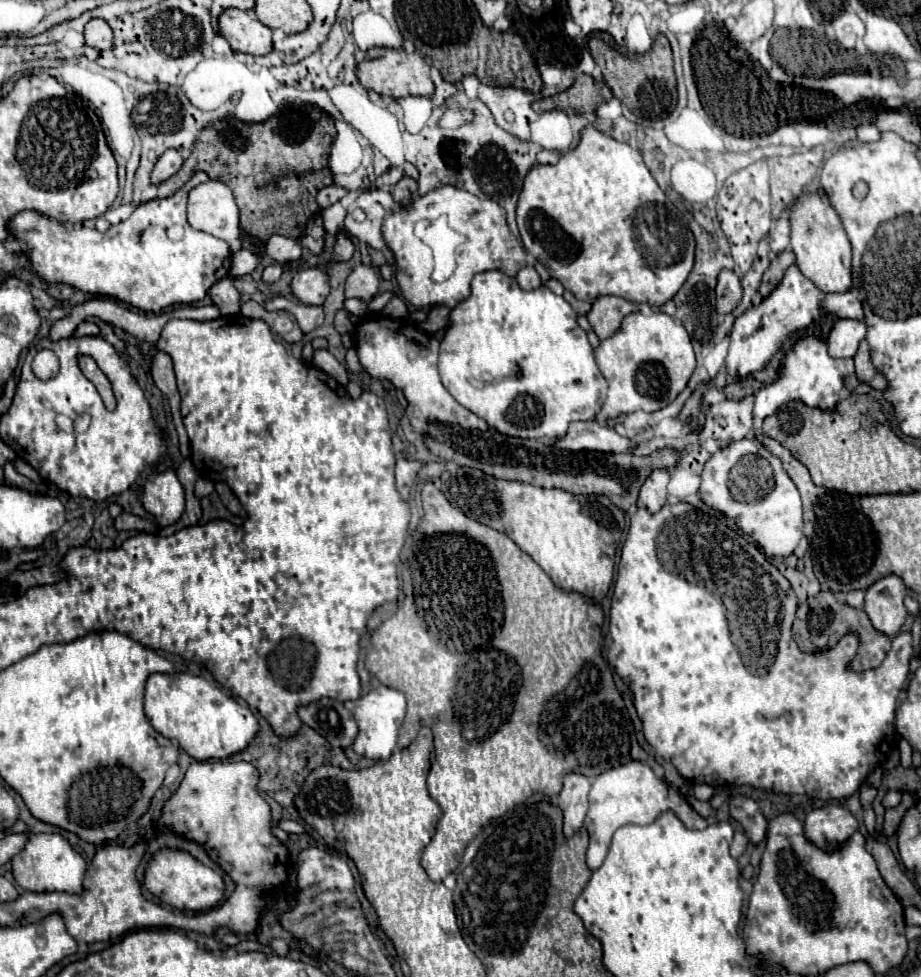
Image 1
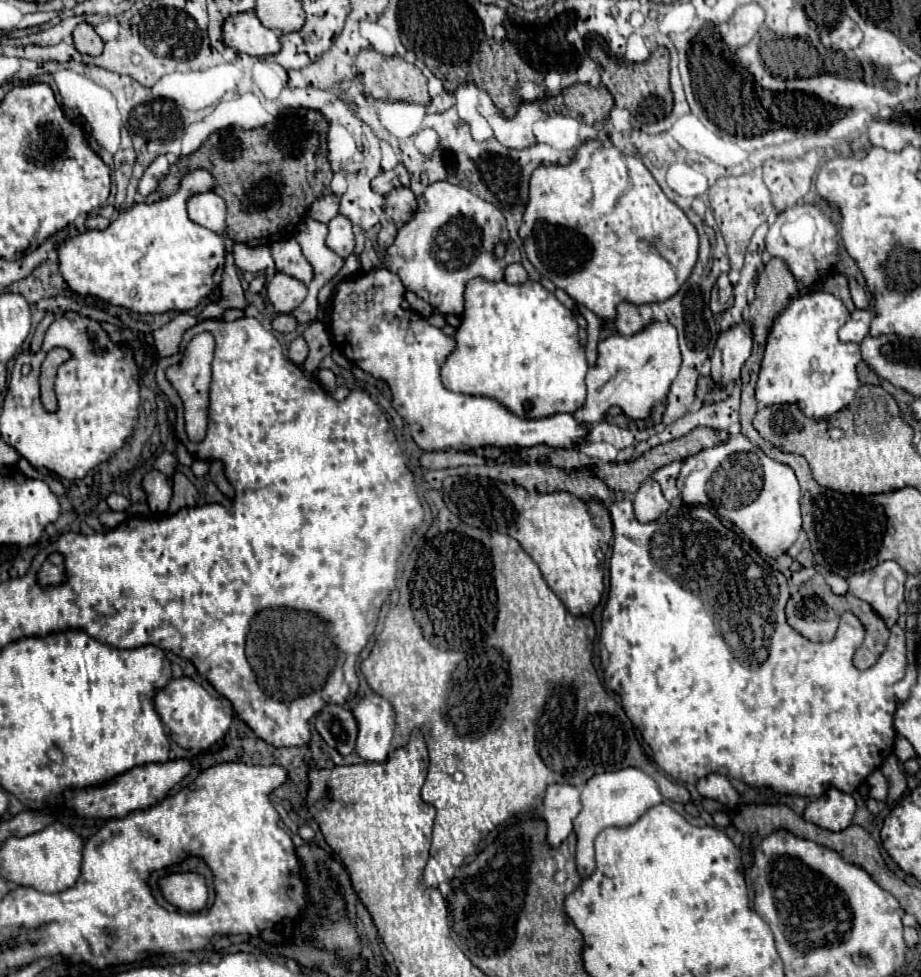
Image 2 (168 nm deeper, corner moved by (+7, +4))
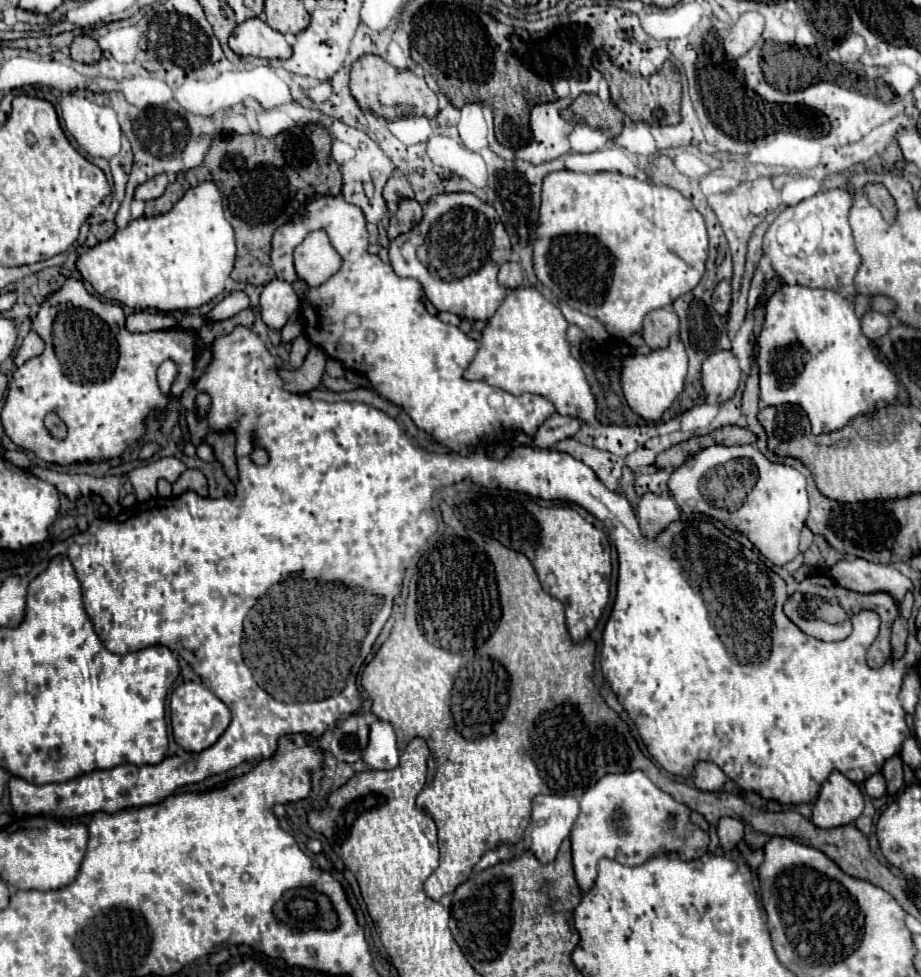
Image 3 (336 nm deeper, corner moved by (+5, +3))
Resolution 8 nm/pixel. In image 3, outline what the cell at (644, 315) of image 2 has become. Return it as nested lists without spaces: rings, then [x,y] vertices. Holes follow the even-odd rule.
[[[659,308],[645,316],[641,336],[645,338],[649,348],[669,346],[671,336],[677,336],[677,334],[679,334],[679,316],[675,314],[675,310]]]

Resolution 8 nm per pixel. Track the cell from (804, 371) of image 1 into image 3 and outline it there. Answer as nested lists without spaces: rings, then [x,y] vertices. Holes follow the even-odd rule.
[[[783,284],[779,286],[779,290],[775,290],[775,294],[771,294],[771,298],[767,298],[765,302],[765,322],[763,322],[763,328],[759,332],[759,338],[757,338],[757,356],[755,356],[755,362],[759,366],[759,398],[763,404],[767,406],[779,406],[779,404],[797,404],[801,406],[809,420],[811,420],[811,426],[813,426],[813,434],[821,434],[821,432],[833,432],[833,430],[841,430],[849,420],[853,420],[855,416],[861,416],[861,414],[873,414],[877,408],[881,406],[891,406],[897,402],[897,396],[899,396],[899,384],[897,384],[897,378],[895,374],[889,370],[887,364],[883,364],[877,356],[877,350],[873,346],[873,342],[861,332],[861,322],[859,318],[855,316],[855,310],[853,310],[853,304],[849,300],[845,300],[841,294],[833,292],[833,290],[813,290],[813,288],[803,288],[803,286],[789,286],[789,284]]]

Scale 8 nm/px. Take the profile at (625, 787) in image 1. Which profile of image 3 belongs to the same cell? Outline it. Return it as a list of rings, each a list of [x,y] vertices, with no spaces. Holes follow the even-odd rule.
[[[641,770],[635,772],[623,772],[623,774],[607,774],[603,776],[593,788],[589,788],[581,802],[581,814],[575,820],[571,828],[571,850],[573,850],[573,868],[577,884],[583,892],[591,890],[597,878],[597,862],[601,858],[611,858],[621,862],[623,866],[639,866],[653,856],[675,852],[683,860],[699,858],[707,852],[709,846],[709,834],[691,824],[689,820],[689,808],[681,802],[675,802],[667,792],[657,788]]]

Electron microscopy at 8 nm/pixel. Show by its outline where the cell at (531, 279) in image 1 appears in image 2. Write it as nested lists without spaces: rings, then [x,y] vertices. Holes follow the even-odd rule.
[[[513,263],[505,269],[505,281],[511,283],[511,285],[519,285],[519,283],[525,283],[529,277],[527,277],[527,271],[523,269],[521,263]]]

